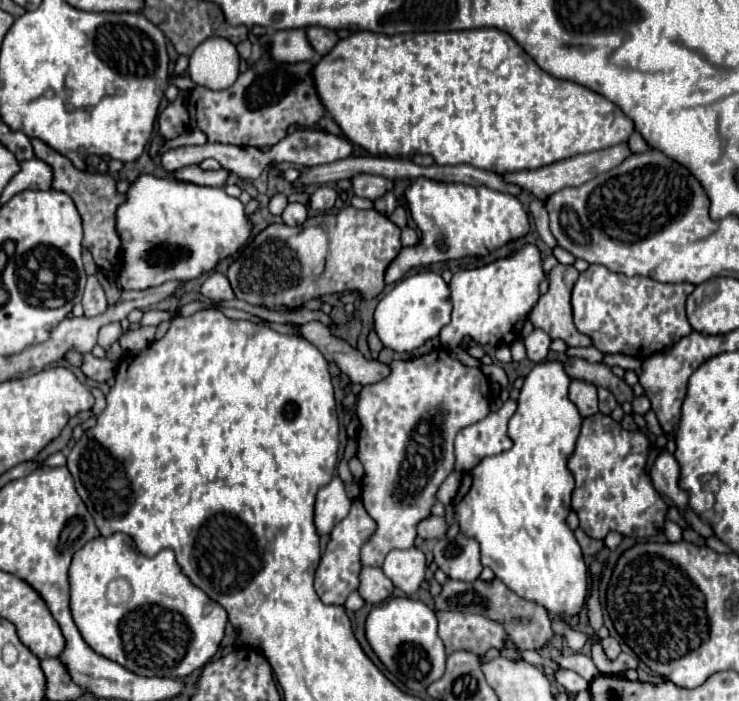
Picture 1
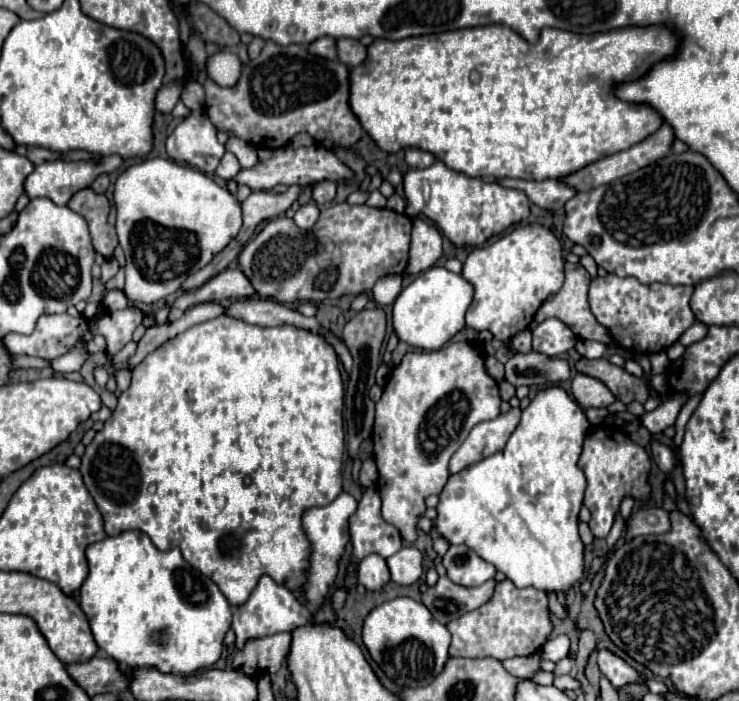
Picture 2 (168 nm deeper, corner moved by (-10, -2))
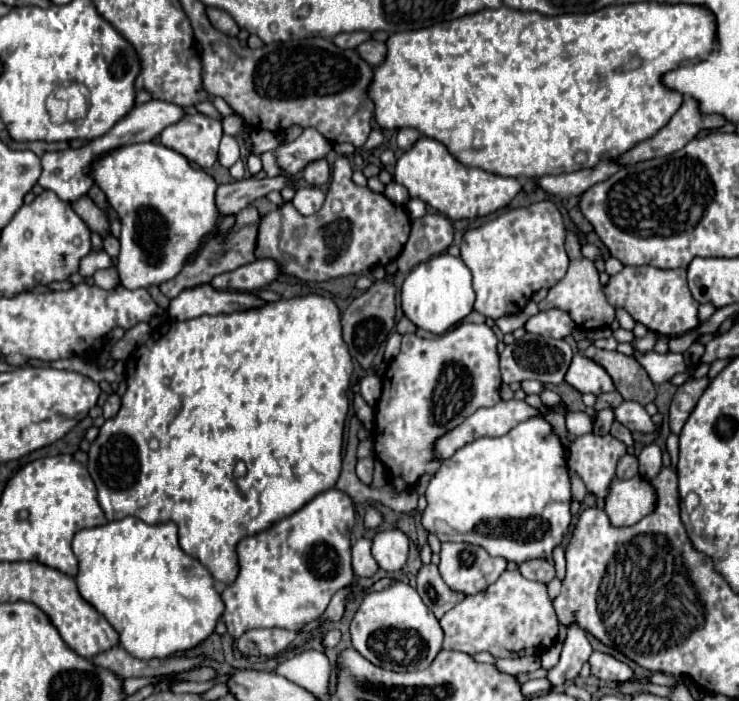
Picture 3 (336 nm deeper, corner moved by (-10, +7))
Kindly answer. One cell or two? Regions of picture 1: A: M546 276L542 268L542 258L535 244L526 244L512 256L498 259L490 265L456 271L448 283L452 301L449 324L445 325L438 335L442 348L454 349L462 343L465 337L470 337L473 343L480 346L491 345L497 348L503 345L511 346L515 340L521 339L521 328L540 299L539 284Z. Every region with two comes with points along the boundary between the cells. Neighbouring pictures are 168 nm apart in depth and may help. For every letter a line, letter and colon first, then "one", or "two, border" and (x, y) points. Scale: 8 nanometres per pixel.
A: one

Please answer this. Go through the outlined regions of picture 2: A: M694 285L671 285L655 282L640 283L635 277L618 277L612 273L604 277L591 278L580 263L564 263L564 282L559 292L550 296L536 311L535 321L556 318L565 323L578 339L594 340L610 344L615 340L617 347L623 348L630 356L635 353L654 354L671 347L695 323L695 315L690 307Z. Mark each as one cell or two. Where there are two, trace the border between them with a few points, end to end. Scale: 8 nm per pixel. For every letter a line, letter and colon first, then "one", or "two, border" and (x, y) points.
A: two, border (592, 279), (587, 291), (590, 311), (608, 330), (612, 339)

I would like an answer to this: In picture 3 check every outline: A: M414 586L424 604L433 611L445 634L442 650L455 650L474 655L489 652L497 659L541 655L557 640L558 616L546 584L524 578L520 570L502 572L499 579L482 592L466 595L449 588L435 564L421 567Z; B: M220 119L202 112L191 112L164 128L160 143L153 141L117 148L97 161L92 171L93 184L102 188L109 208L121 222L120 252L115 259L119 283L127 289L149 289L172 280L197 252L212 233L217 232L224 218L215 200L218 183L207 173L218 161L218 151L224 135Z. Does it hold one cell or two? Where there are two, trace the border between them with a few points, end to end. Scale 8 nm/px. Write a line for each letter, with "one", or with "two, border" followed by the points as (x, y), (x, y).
A: two, border (466, 595), (452, 608), (440, 619)
B: two, border (159, 143), (178, 151), (193, 164), (206, 170)

